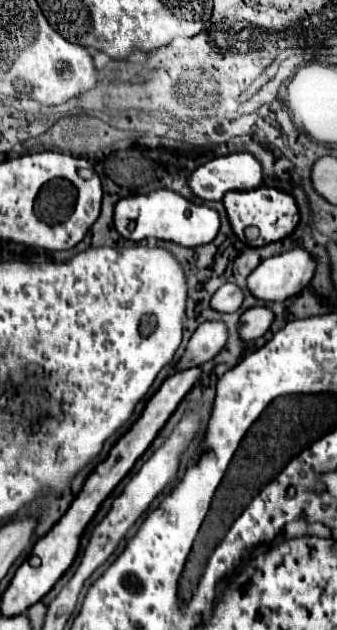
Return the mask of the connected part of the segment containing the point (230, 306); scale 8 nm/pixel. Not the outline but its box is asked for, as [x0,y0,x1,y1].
[209,284,243,314]

